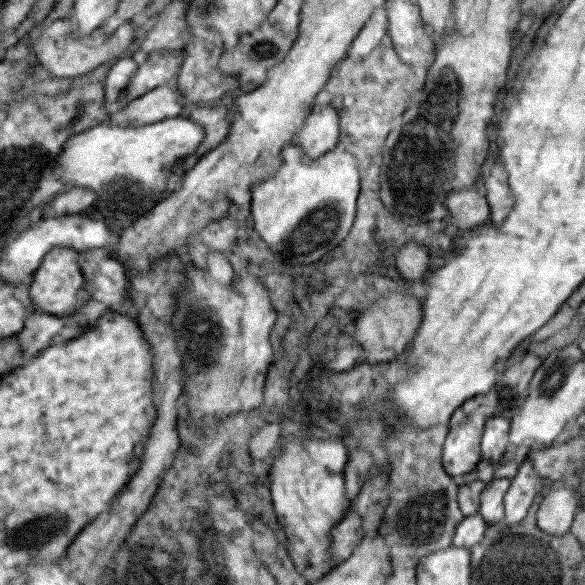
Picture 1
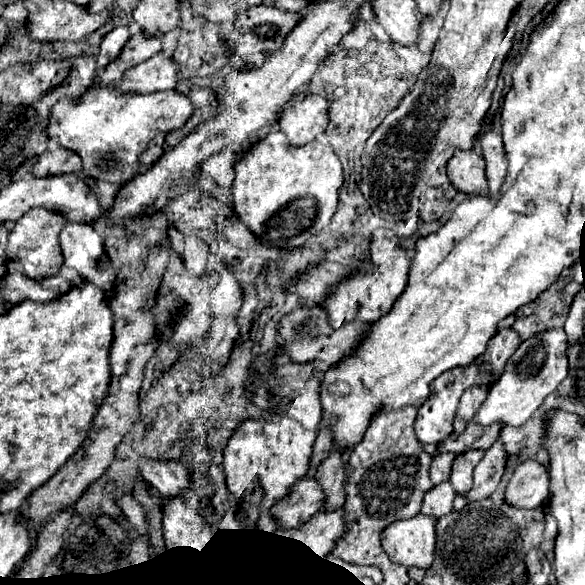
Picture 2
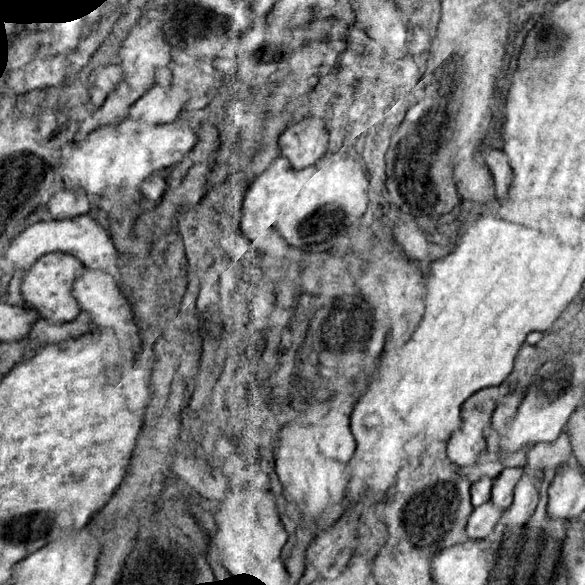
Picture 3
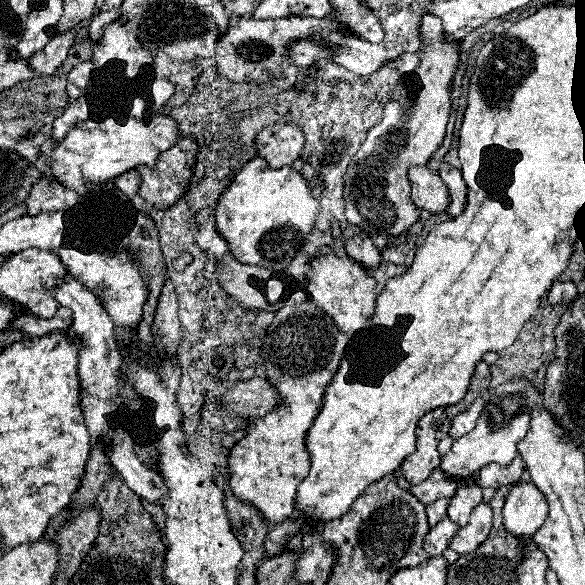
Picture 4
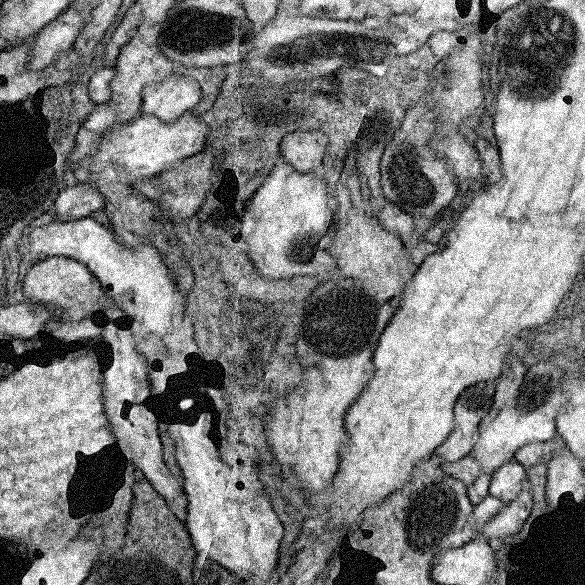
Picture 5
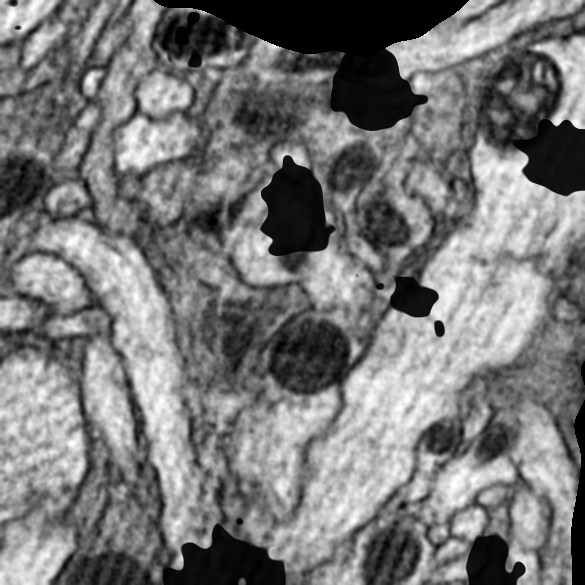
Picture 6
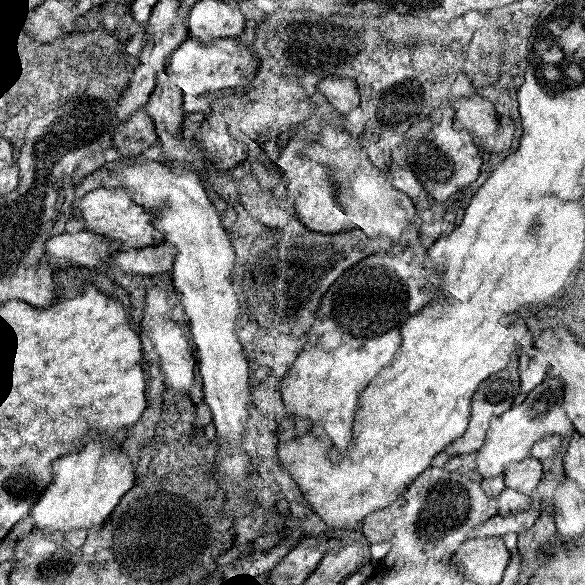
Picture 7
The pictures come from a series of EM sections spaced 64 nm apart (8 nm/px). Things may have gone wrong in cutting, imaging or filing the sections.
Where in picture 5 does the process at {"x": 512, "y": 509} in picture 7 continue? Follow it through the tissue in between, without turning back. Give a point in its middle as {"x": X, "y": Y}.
{"x": 482, "y": 513}

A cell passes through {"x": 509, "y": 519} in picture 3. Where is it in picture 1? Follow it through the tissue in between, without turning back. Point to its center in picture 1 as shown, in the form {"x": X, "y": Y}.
{"x": 527, "y": 486}

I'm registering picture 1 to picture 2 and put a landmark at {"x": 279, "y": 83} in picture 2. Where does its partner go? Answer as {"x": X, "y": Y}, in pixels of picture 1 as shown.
{"x": 287, "y": 98}

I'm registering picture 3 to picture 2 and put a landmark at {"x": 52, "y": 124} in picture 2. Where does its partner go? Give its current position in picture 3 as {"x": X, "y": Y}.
{"x": 56, "y": 170}

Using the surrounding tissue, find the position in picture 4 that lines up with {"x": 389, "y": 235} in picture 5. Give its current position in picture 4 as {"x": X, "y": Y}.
{"x": 350, "y": 257}

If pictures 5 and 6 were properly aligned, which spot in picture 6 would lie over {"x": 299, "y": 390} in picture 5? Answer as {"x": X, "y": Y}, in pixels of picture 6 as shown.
{"x": 265, "y": 423}

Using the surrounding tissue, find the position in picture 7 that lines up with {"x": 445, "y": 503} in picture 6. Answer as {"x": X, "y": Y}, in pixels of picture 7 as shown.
{"x": 500, "y": 454}

